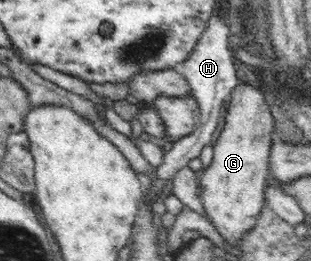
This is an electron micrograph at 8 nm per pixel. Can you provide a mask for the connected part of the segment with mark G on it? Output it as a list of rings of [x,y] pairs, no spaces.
[[[239,81],[229,97],[224,126],[213,146],[213,159],[203,169],[199,180],[199,198],[203,212],[208,210],[212,222],[232,244],[254,226],[266,202],[265,182],[270,178],[270,140],[276,118],[268,104],[264,89]]]

